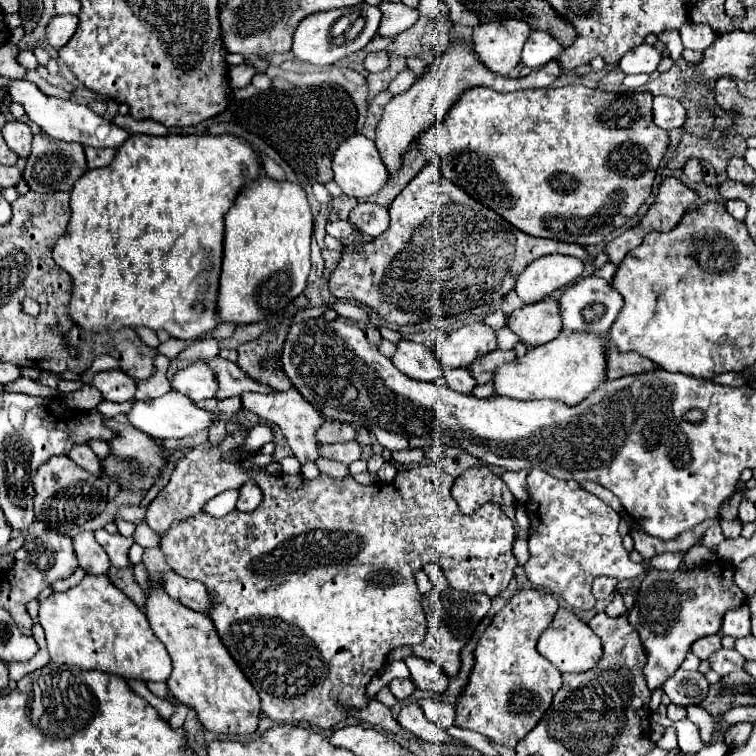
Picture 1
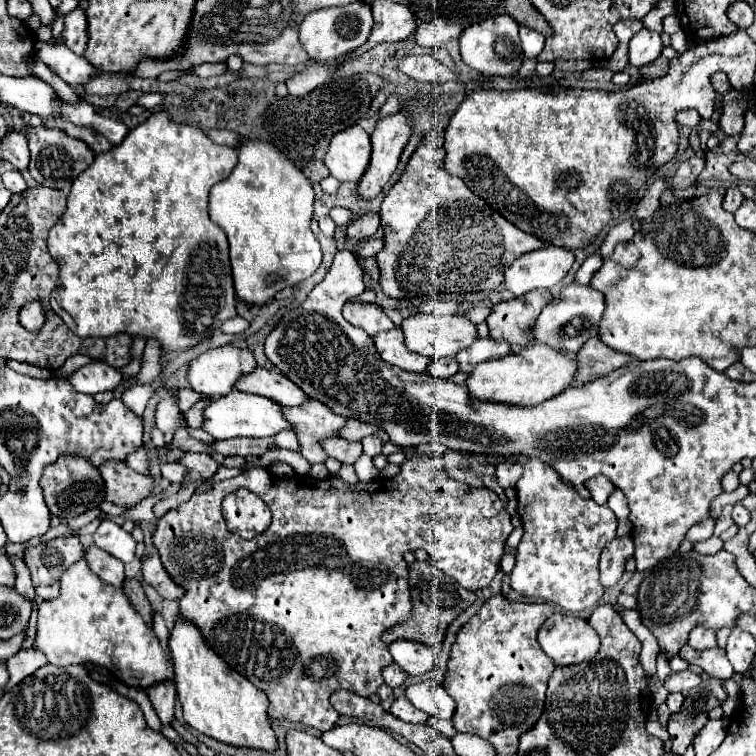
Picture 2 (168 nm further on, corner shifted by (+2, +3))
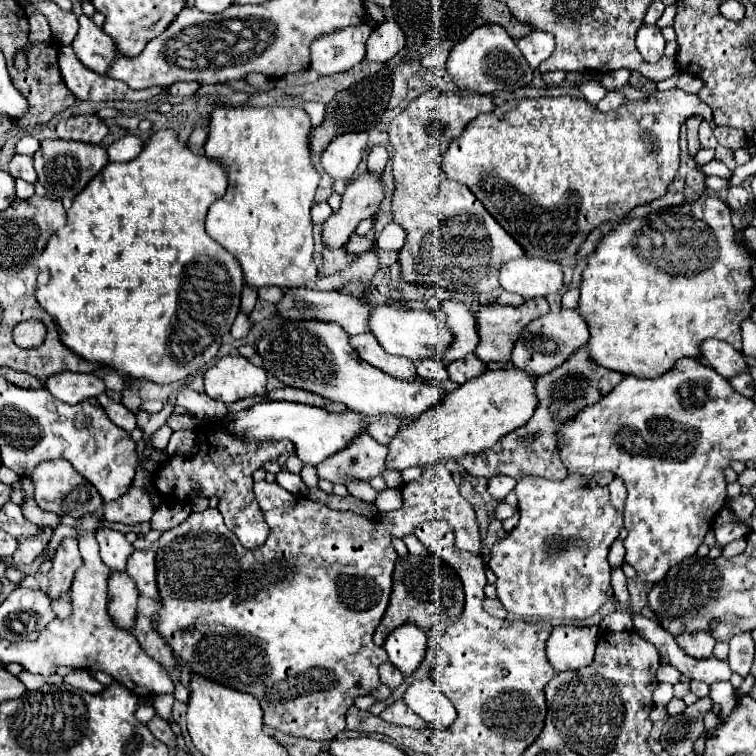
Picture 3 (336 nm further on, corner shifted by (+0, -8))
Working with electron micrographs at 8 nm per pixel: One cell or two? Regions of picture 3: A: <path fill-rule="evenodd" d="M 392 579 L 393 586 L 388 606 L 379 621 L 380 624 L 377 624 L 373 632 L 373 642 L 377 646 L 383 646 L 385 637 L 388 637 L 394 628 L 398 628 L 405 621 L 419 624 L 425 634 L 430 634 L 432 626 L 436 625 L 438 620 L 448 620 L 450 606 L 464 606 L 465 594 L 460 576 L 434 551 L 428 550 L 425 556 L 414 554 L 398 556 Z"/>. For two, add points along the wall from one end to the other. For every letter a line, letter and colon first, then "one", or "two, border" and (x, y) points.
A: one

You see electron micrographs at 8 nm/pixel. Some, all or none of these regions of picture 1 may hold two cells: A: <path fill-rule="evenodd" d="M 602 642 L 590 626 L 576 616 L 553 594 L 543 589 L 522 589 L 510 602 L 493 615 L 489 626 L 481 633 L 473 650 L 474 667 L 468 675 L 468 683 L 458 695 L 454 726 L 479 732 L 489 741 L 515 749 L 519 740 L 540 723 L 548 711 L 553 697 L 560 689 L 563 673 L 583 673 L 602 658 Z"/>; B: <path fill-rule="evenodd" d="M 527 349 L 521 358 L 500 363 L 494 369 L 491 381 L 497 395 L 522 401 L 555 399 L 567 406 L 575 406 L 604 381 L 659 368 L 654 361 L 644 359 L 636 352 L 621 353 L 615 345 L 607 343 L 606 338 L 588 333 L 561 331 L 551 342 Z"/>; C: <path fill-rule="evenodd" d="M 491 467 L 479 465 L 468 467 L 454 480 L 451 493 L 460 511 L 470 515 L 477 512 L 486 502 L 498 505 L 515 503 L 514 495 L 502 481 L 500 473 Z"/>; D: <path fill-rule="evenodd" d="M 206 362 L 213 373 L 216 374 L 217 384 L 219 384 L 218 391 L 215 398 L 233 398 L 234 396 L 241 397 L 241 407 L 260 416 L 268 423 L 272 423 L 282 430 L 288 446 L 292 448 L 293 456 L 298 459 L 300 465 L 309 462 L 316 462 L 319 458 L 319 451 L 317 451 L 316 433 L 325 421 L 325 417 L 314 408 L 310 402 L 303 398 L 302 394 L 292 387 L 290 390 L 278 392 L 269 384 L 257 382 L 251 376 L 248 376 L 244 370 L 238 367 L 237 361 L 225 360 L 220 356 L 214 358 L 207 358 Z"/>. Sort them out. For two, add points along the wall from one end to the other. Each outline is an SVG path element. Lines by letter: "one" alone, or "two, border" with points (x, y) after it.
A: two, border (560, 604), (553, 620), (537, 638), (536, 649), (562, 673)
B: two, border (607, 343), (604, 346), (605, 378), (607, 380)
C: one
D: two, border (277, 391), (271, 393), (248, 391), (241, 397)

